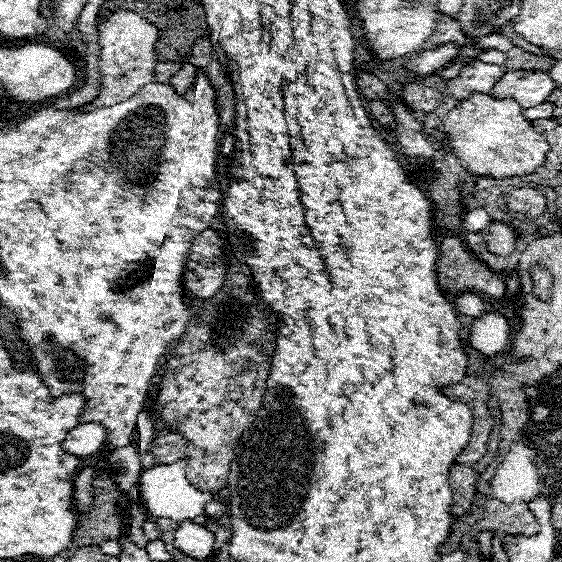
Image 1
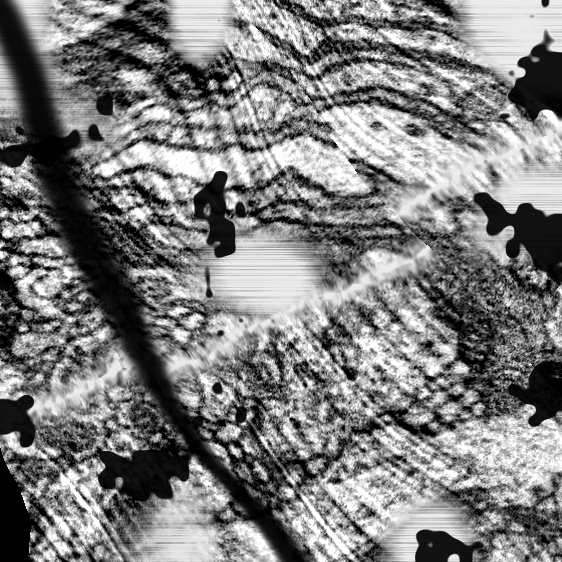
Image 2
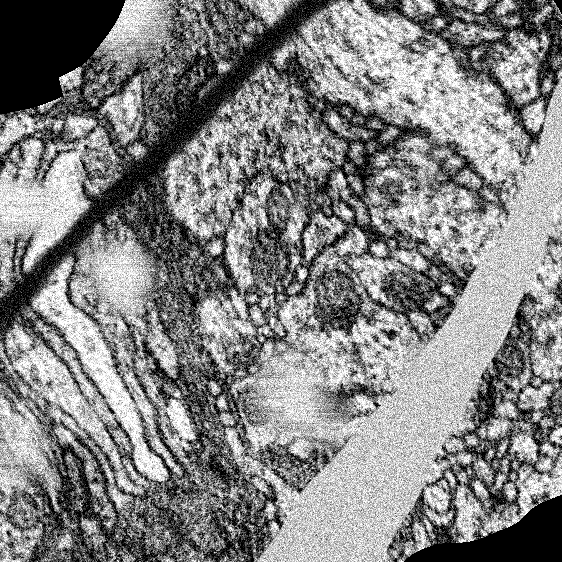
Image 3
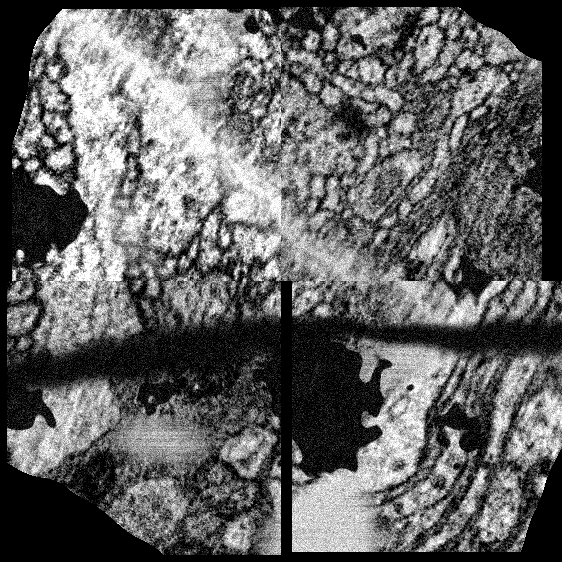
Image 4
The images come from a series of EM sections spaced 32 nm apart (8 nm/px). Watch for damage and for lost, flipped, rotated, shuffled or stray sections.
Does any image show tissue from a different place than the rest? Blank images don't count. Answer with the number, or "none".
1

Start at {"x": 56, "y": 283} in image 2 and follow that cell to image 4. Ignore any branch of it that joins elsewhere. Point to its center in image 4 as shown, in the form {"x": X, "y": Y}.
{"x": 372, "y": 72}

